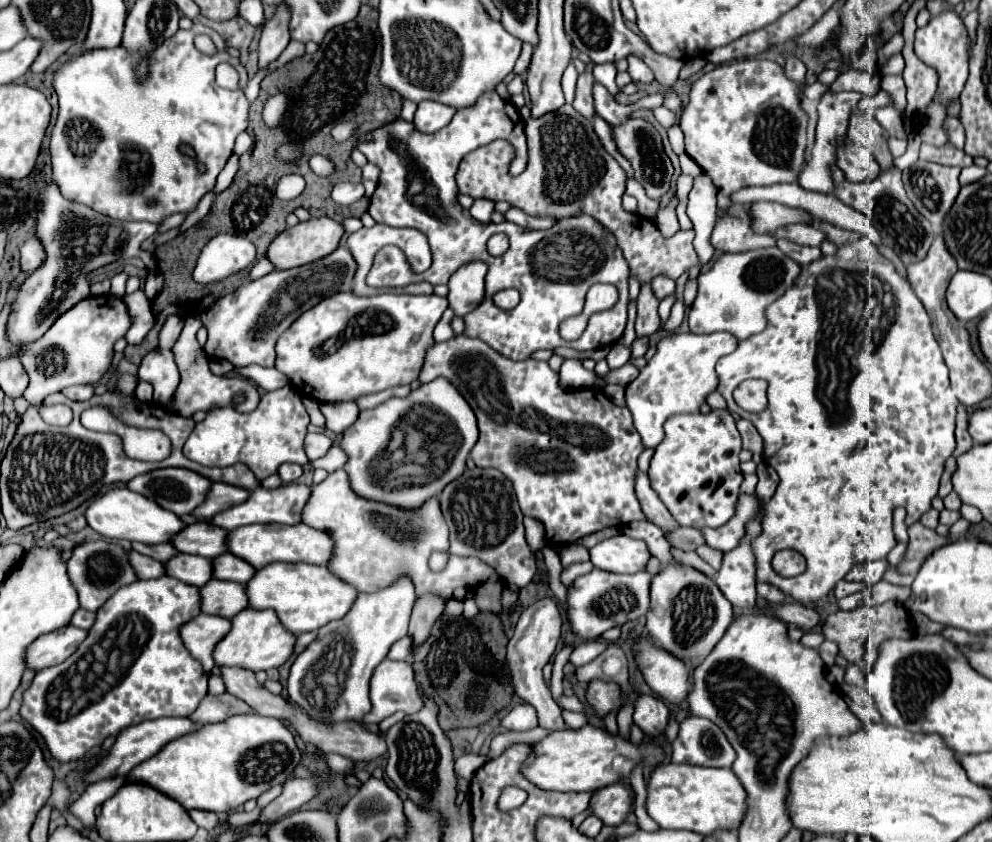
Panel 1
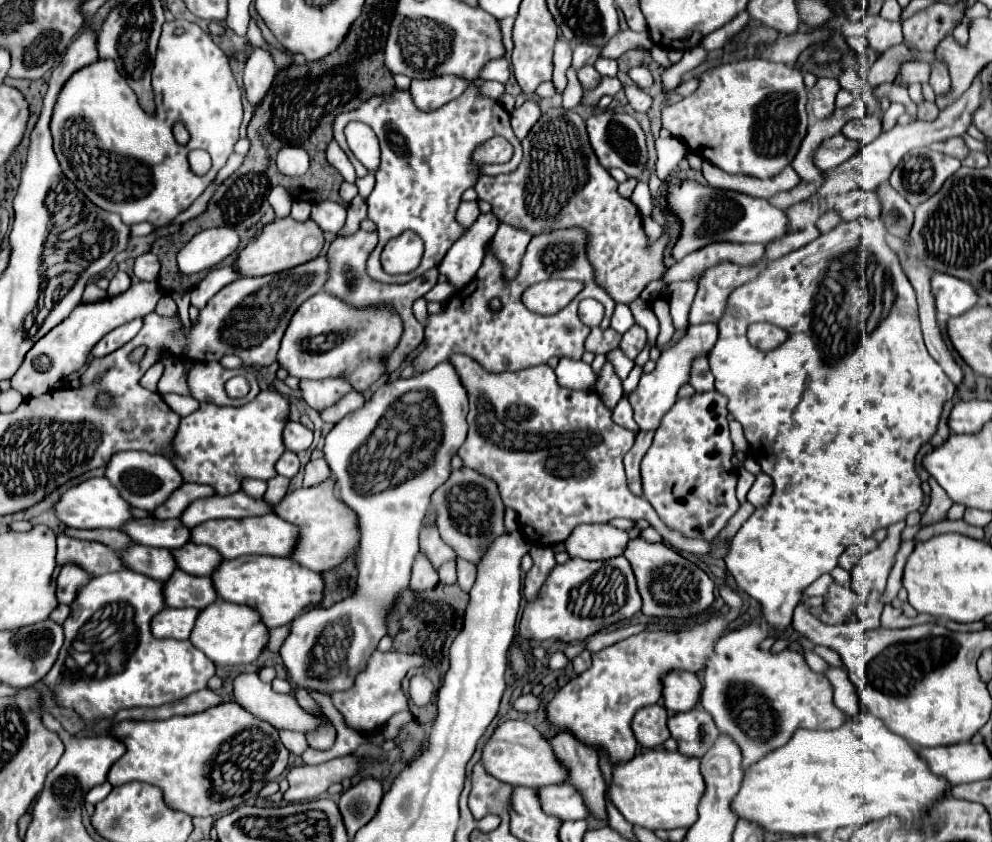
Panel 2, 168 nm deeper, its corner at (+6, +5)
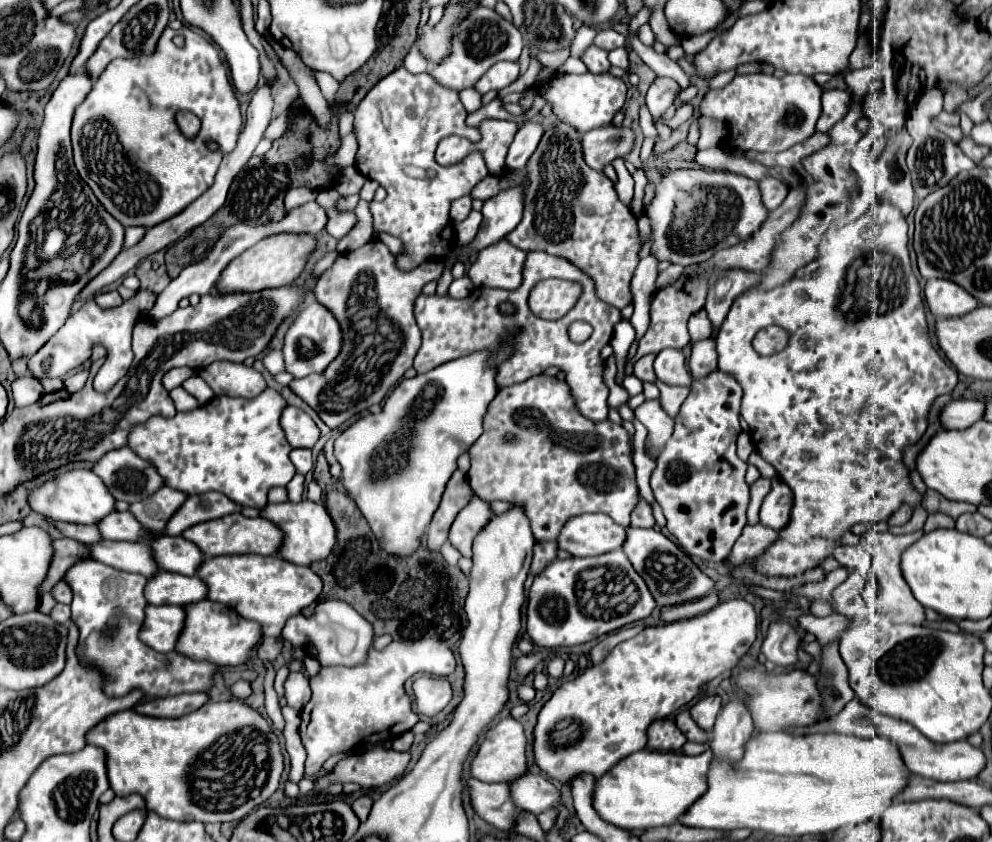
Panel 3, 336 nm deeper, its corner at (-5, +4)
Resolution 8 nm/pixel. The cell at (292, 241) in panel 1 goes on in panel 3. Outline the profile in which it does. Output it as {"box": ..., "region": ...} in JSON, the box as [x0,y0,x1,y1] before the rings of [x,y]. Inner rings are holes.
{"box":[218,234,316,292],"region":[[[272,234],[234,258],[218,280],[220,292],[256,292],[264,288],[278,288],[292,284],[306,268],[308,256],[316,250],[316,238],[312,234]]]}

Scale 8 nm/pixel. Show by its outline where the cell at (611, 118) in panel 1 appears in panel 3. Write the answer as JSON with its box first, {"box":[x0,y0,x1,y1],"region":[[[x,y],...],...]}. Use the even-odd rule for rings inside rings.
{"box":[582,46,612,74],"region":[[[590,46],[586,50],[586,54],[582,56],[582,62],[586,64],[588,72],[592,72],[592,74],[608,74],[608,70],[612,68],[612,64],[608,60],[608,52],[600,50],[596,46]]]}

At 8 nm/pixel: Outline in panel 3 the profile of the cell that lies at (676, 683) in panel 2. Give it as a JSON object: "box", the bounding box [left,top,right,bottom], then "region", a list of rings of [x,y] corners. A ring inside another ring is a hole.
{"box":[690,696,722,730],"region":[[[712,696],[712,702],[696,702],[692,708],[690,708],[690,714],[694,718],[694,722],[704,728],[704,730],[712,730],[714,726],[714,720],[716,720],[716,714],[720,712],[722,708],[722,698],[720,696]]]}

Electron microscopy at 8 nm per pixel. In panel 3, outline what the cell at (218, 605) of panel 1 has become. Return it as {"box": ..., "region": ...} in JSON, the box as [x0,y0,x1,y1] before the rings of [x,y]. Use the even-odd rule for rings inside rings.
{"box":[146,570,206,606],"region":[[[160,570],[146,584],[146,600],[154,606],[194,604],[198,600],[206,600],[206,584],[198,576],[184,576]]]}

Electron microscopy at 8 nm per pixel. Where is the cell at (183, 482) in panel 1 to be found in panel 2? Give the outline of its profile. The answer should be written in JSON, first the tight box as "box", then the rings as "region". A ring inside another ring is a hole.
{"box":[105,451,181,511],"region":[[[117,451],[105,465],[105,477],[129,505],[143,511],[151,511],[155,505],[161,505],[181,485],[179,471],[171,467],[163,455],[151,455],[147,451]]]}

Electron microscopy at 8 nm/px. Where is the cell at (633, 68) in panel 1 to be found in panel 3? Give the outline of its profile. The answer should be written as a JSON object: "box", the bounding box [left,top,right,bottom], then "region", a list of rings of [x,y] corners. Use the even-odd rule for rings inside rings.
{"box":[646,78,680,118],"region":[[[656,78],[646,94],[646,106],[654,118],[662,116],[668,106],[672,106],[676,94],[680,92],[680,86],[672,78]]]}

